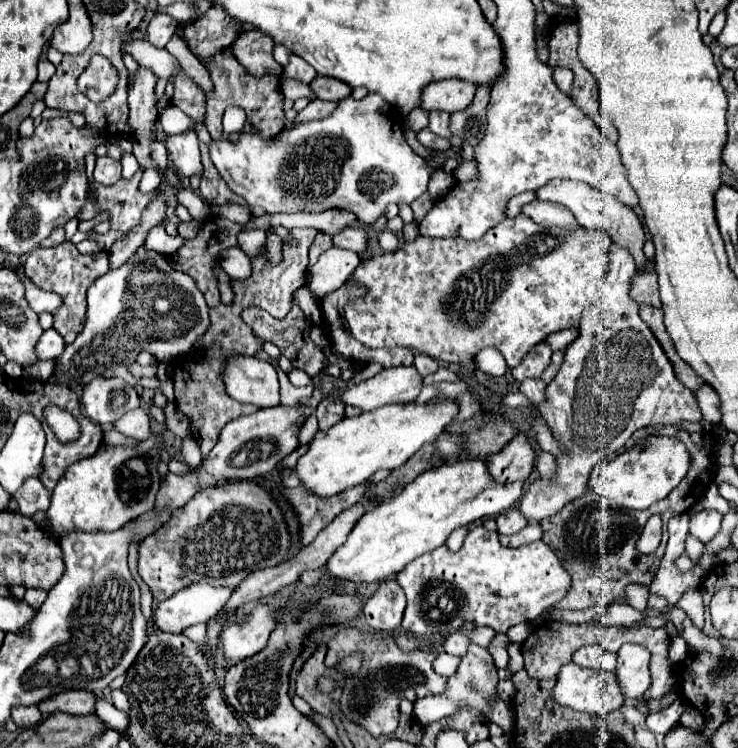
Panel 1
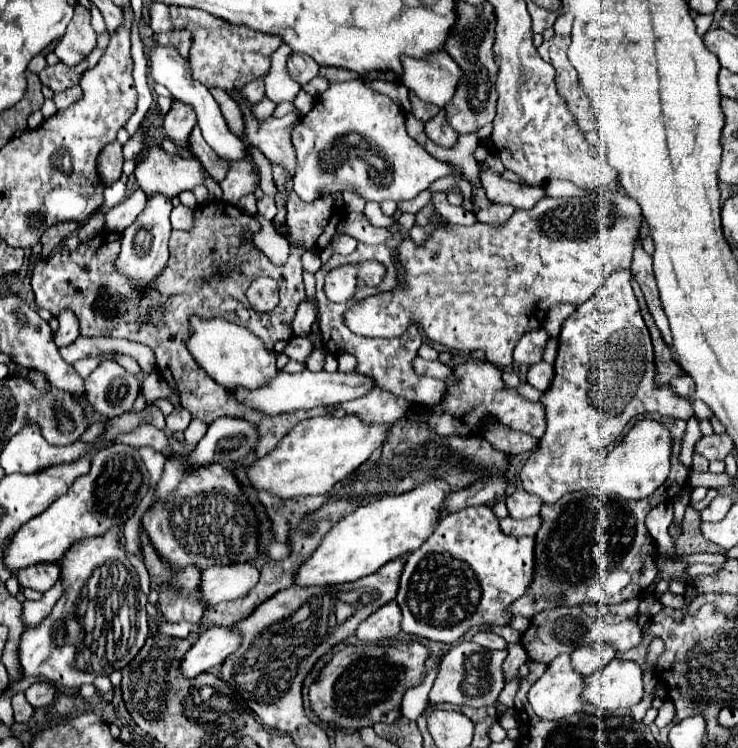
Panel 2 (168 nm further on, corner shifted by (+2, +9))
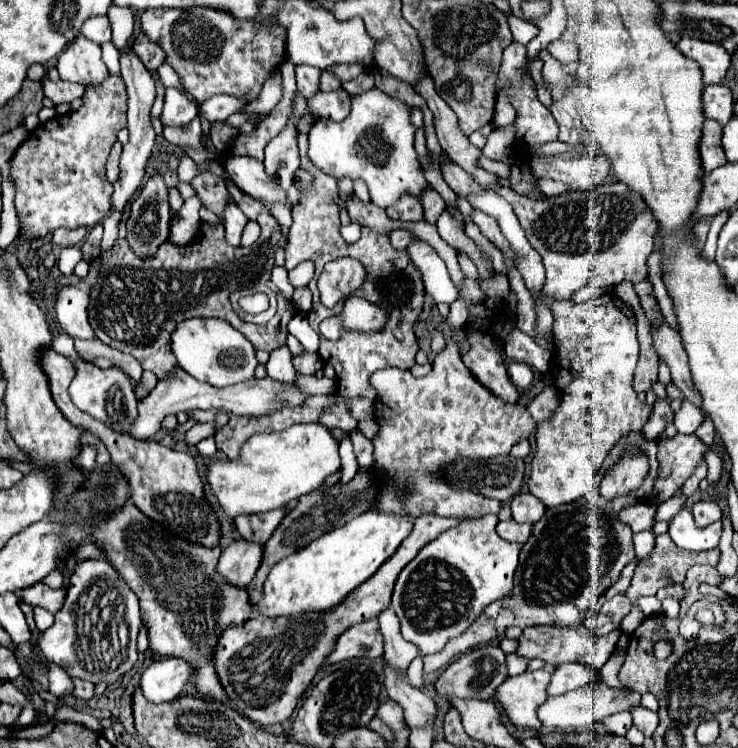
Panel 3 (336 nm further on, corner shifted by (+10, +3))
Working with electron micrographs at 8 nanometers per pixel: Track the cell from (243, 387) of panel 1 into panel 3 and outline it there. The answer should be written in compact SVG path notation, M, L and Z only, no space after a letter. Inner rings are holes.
M190 318L186 322L180 322L170 338L170 346L182 370L186 370L200 382L218 388L250 380L258 366L254 346L248 342L248 338L228 322L216 318Z

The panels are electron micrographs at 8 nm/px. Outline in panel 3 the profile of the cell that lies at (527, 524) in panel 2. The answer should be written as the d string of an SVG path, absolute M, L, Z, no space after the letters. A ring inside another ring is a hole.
M514 520L498 522L498 526L496 526L496 532L500 534L500 538L516 542L516 544L524 544L528 540L528 536L530 536L530 530L532 530L530 524L518 524Z

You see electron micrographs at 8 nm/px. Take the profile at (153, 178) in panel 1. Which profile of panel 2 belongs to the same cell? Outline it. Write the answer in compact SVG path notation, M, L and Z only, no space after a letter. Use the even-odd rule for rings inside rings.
M136 188L126 200L122 200L122 204L106 212L106 230L120 234L124 228L128 228L136 220L138 212L142 212L144 206L146 206L146 196L140 188Z

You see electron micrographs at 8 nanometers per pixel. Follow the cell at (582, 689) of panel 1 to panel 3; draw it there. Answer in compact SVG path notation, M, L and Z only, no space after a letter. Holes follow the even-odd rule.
M546 666L536 672L524 672L520 676L506 678L494 692L494 700L500 704L510 724L540 730L540 720L536 718L538 706L546 700L546 686L554 666Z

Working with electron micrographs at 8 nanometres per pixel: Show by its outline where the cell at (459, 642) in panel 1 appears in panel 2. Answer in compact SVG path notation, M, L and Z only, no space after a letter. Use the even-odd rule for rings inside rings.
M488 630L476 632L476 634L472 636L472 642L480 644L480 646L486 646L486 648L500 648L500 650L506 648L506 642L504 642L498 634L492 634L492 632L488 632Z

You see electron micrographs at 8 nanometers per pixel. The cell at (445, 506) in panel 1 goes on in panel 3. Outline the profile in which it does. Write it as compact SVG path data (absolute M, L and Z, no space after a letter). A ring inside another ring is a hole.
M368 512L358 518L352 518L346 526L334 528L332 532L322 534L298 554L282 558L266 582L262 592L262 602L258 602L258 612L268 618L294 616L298 612L328 612L344 598L366 582L402 544L414 526L412 516L396 516L382 512Z

